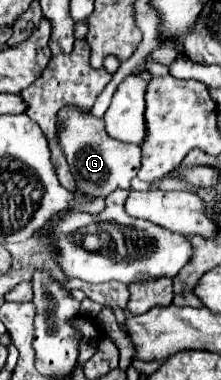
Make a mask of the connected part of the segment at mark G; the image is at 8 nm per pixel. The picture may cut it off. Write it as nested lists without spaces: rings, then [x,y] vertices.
[[[65,107],[59,111],[61,115],[61,129],[59,129],[59,141],[67,155],[67,163],[71,167],[71,173],[77,181],[77,191],[87,193],[93,197],[107,197],[111,191],[129,189],[131,179],[137,175],[141,167],[141,151],[139,145],[123,143],[119,139],[113,139],[103,129],[103,119],[93,117],[91,113],[81,113],[75,107]]]

